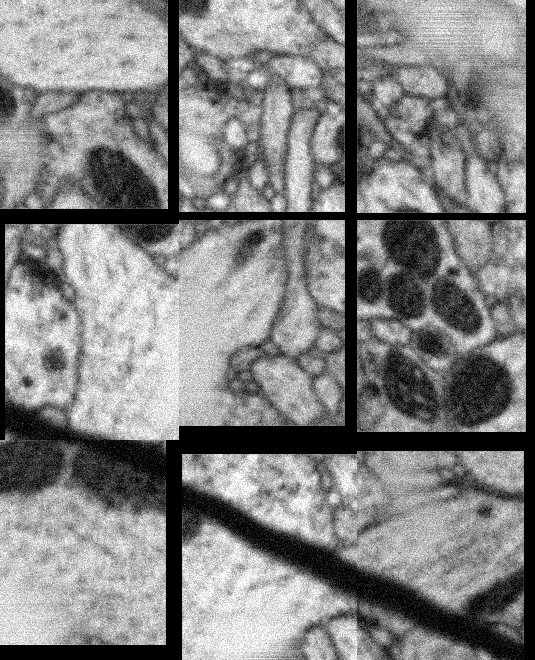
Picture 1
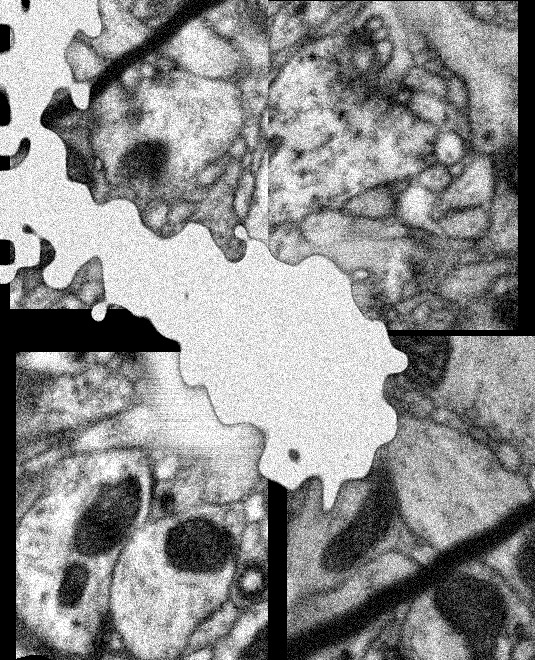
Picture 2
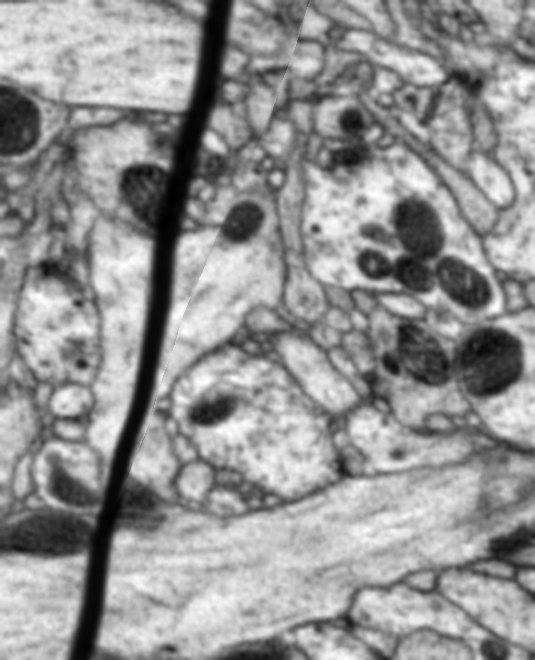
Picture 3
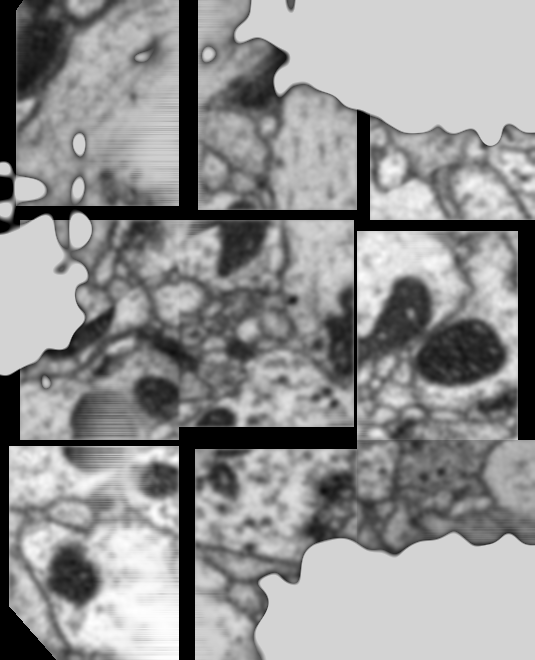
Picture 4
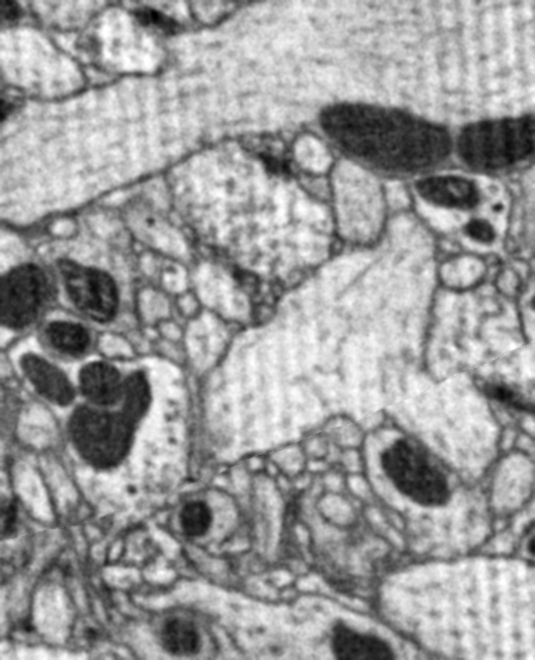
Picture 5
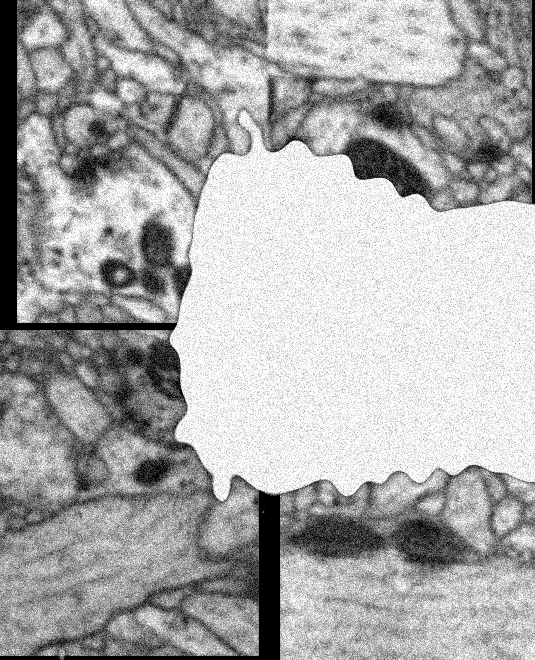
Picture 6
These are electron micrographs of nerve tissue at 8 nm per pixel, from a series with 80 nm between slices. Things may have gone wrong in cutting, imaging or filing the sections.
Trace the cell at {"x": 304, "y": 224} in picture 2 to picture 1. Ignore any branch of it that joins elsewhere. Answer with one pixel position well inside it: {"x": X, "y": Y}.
{"x": 488, "y": 202}

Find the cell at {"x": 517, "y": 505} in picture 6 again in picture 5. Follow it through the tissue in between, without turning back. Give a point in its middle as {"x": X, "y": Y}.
{"x": 310, "y": 155}

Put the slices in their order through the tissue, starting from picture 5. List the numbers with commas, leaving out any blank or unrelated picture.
5, 1, 3, 6, 4, 2

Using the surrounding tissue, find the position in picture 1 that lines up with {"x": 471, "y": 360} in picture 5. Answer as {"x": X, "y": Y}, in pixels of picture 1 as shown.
{"x": 46, "y": 325}

